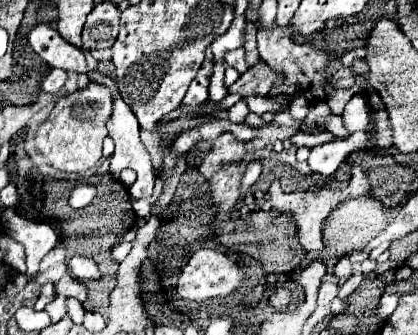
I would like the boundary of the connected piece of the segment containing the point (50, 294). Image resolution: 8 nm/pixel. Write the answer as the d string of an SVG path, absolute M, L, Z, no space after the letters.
M47 283L42 286L40 294L35 303L34 309L36 311L43 311L45 306L55 298L54 284Z

